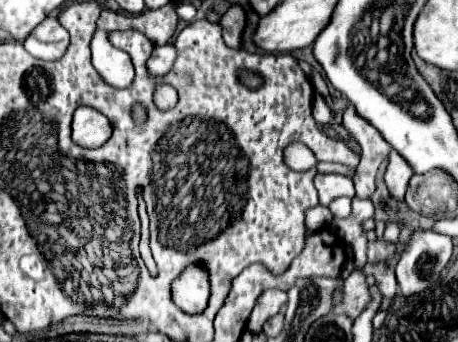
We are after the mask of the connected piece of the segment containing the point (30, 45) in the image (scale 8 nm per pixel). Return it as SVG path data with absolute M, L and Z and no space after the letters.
M46 17L36 27L36 31L32 31L32 35L24 41L24 49L38 59L56 61L64 55L68 43L70 43L70 35L58 23L58 19L56 17Z

